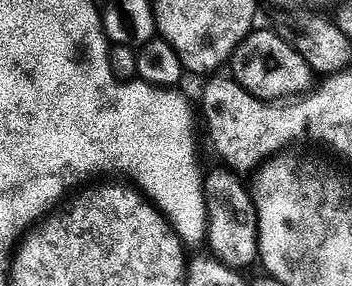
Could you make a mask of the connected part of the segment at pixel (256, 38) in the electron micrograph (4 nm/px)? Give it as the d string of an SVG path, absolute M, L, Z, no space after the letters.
M258 29L248 33L235 54L229 58L233 80L249 95L268 103L283 103L310 94L316 88L317 75L295 50L294 44L267 29Z

